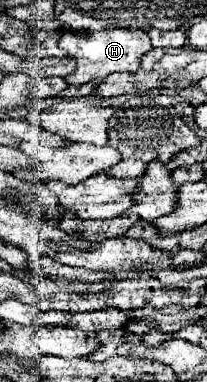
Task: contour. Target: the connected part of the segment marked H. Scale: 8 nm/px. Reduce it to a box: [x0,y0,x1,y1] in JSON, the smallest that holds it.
[59,30,151,85]

